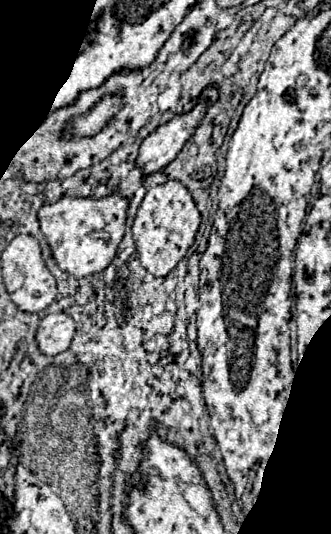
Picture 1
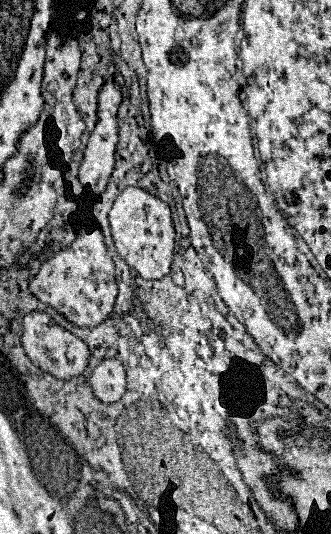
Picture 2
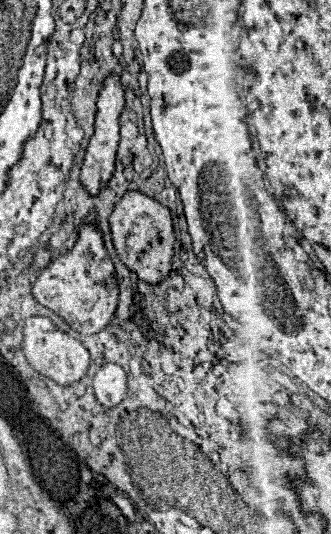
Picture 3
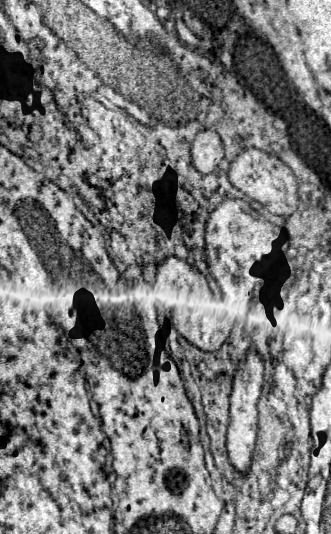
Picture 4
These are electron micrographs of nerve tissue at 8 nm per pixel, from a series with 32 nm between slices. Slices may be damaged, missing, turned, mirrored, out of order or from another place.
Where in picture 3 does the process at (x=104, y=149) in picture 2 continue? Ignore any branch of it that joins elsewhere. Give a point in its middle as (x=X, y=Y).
(x=99, y=168)

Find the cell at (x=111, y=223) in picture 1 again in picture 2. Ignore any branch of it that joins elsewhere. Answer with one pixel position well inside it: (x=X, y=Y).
(x=80, y=282)

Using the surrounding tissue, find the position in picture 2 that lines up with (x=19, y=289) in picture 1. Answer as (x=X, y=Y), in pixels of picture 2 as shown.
(x=54, y=365)

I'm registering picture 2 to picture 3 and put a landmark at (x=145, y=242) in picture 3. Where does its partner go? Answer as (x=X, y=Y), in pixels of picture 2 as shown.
(x=144, y=236)

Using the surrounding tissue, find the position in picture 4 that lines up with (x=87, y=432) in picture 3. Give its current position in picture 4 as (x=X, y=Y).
(x=227, y=101)

